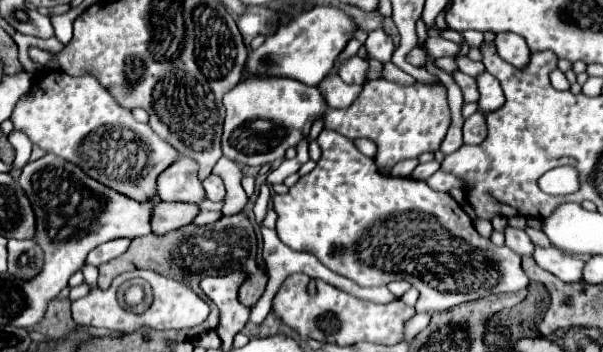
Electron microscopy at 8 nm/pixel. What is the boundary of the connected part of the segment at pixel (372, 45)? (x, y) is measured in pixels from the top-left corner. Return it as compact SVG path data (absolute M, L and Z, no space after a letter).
M373 30L365 42L365 50L367 50L367 58L375 58L381 64L389 62L393 56L393 40L383 32L383 30Z

